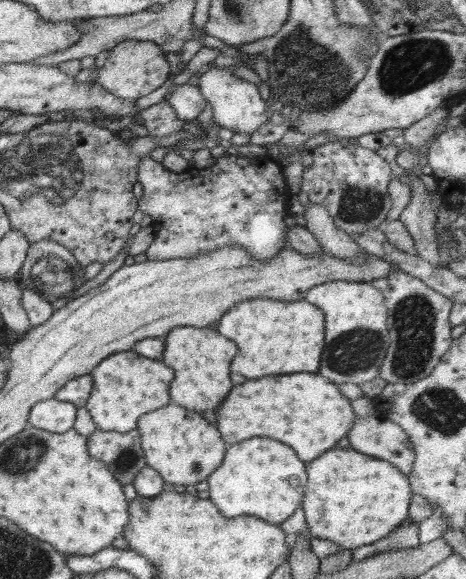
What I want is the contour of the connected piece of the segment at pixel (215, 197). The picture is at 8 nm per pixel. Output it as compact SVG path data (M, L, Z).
M226 154L214 158L212 166L189 166L183 173L167 170L154 156L144 156L138 164L138 181L143 185L143 195L138 200L138 210L152 218L154 241L145 252L148 260L173 260L195 258L224 246L239 245L255 260L271 260L287 247L287 225L283 219L289 214L289 201L293 193L287 191L283 167L275 160L261 157L240 157Z

